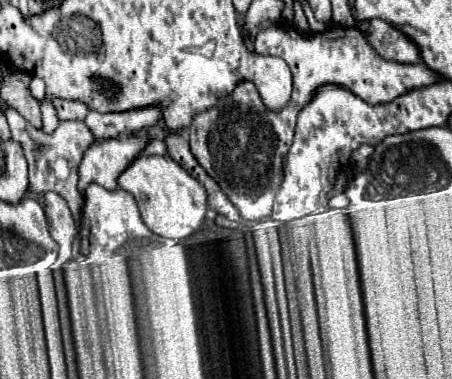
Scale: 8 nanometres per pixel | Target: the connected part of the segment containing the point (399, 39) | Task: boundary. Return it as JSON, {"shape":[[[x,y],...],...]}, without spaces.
{"shape":[[[380,18],[370,20],[366,38],[382,58],[402,62],[402,64],[414,64],[422,60],[418,44],[412,42],[404,32],[400,32],[386,20]]]}

